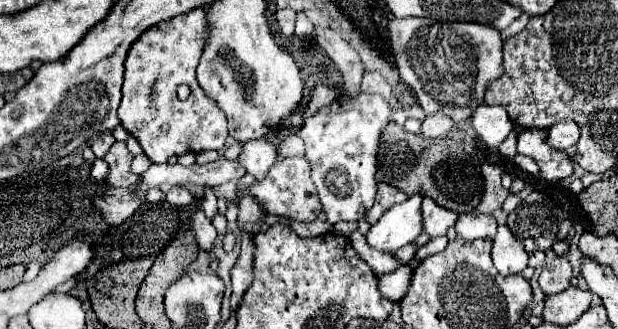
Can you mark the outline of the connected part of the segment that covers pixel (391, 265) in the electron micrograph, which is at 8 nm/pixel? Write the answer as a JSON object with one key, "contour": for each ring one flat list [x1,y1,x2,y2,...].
{"contour":[[354,231,350,235,350,243,352,247,356,249,356,253,360,255,360,259,364,259,364,263,368,263,368,267,380,277,384,273,390,273,394,271,400,263,392,257,392,253,382,253,382,251,376,251,372,247,368,247,366,243,366,237,360,233,360,231]]}

